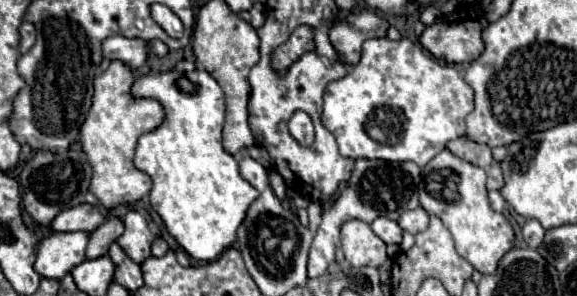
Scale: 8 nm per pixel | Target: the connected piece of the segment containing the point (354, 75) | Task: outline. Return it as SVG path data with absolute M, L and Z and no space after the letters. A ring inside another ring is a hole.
M373 38L363 44L363 54L357 66L353 66L347 76L333 80L325 88L321 124L335 136L341 156L347 158L367 158L367 160L387 160L405 162L411 160L423 168L431 158L435 158L449 140L463 136L465 116L473 110L473 90L451 66L441 66L433 60L421 46L411 40L389 40Z

